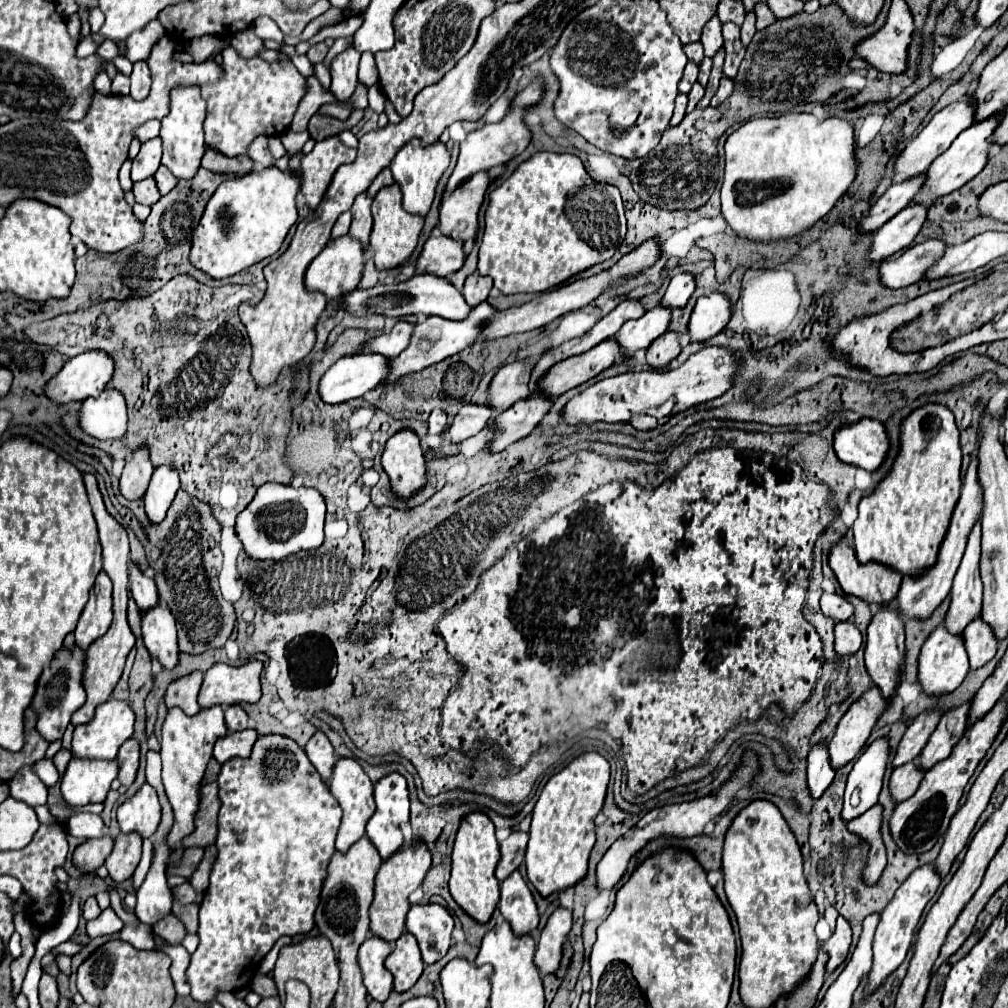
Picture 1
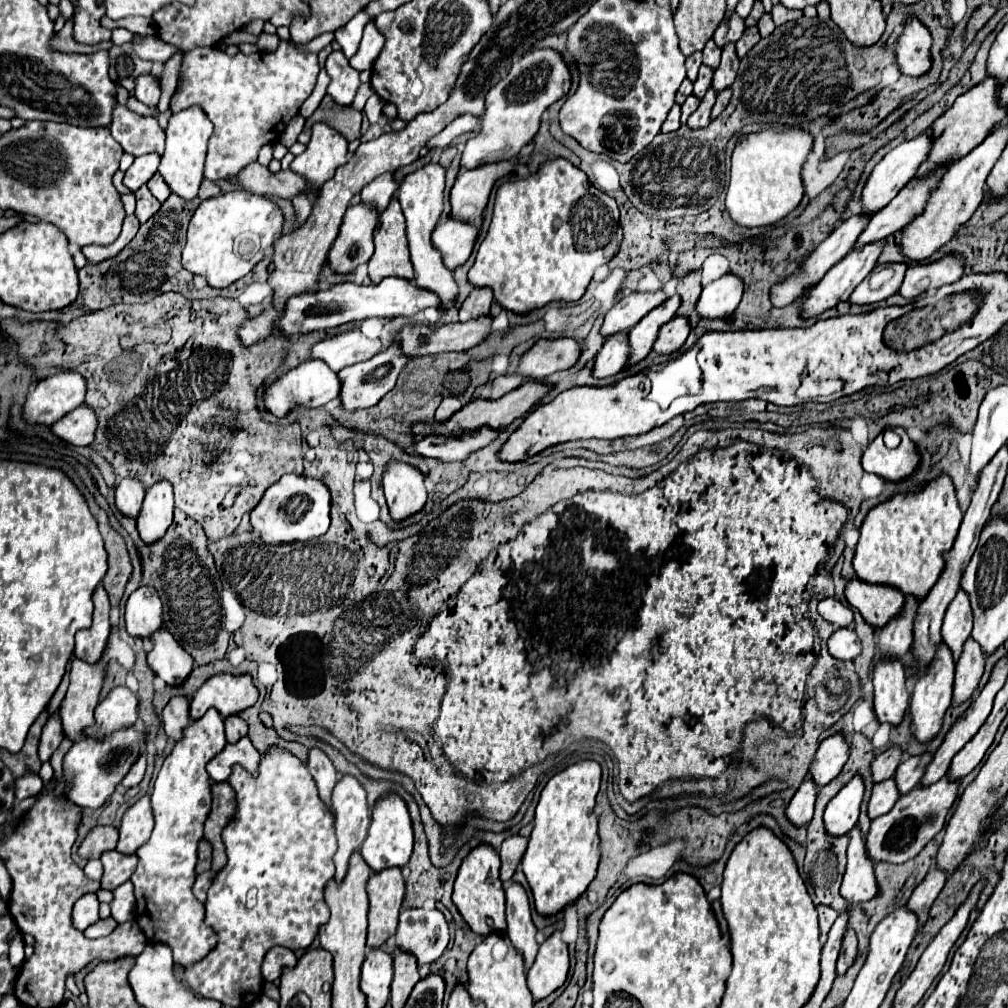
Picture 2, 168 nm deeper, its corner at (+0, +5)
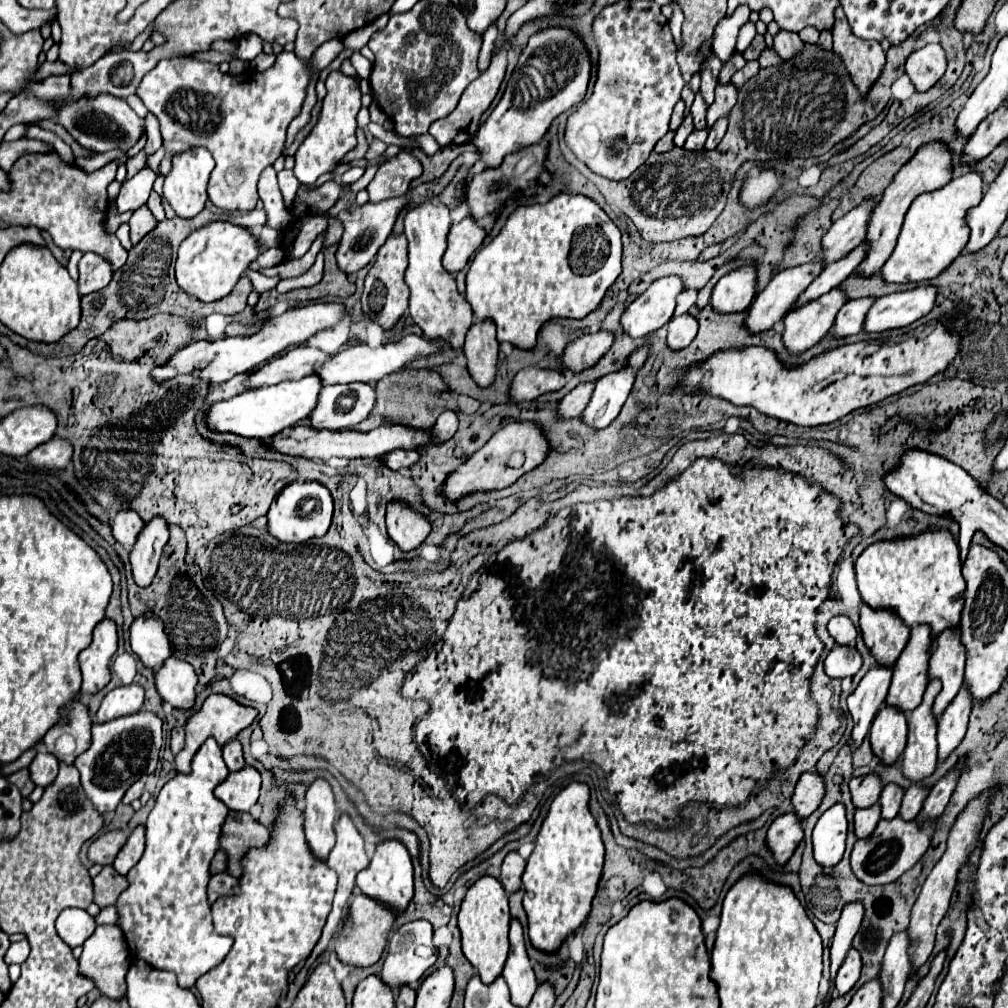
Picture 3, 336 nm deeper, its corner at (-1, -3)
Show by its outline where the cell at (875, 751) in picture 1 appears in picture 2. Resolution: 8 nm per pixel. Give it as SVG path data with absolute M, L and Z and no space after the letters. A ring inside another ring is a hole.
M857 775L827 803L823 815L827 835L841 837L849 833L857 825L861 801L863 801L863 781Z

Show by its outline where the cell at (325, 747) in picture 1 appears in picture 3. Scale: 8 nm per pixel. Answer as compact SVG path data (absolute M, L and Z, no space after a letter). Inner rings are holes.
M316 777L306 791L306 841L316 857L326 859L334 847L334 821L338 817L332 787Z

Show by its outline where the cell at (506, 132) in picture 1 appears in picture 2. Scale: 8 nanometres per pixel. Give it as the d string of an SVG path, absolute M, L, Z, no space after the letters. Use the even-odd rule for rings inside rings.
M531 49L513 65L485 97L485 111L481 113L481 135L467 141L461 169L473 169L483 163L515 157L539 131L543 111L565 97L571 89L571 71L555 49Z

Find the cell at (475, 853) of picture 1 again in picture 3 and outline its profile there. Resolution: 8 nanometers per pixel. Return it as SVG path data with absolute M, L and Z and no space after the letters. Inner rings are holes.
M484 875L468 889L458 913L458 927L462 931L462 951L468 961L478 969L482 983L490 983L502 973L504 961L508 957L508 925L508 897L496 877Z

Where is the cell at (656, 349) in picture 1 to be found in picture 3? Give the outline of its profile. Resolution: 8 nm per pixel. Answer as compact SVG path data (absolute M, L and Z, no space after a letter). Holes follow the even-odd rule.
M688 313L680 315L680 317L674 317L668 323L666 343L668 343L670 349L684 349L696 337L696 331L698 331L696 317L692 317Z

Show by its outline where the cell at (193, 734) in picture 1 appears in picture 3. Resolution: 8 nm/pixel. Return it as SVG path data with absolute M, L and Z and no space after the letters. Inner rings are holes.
M208 737L192 759L192 771L188 775L178 773L172 781L168 781L160 789L156 797L156 805L150 811L146 821L146 851L126 875L130 885L116 901L120 913L118 925L124 931L132 957L144 959L156 969L166 969L176 973L178 985L186 989L190 989L200 975L204 975L206 971L222 963L232 947L230 937L222 937L214 931L210 903L206 897L206 885L210 881L210 873L208 873L210 861L218 851L220 827L228 815L228 807L220 799L216 799L212 791L220 781L224 781L226 775L228 775L228 767L224 765L222 759L222 747L216 743L214 737Z

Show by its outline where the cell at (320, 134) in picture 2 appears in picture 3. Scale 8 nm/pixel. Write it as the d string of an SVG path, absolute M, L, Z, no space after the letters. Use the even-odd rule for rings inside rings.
M332 71L326 79L328 95L322 103L322 113L316 123L316 127L310 131L310 135L304 139L300 149L296 151L296 165L294 175L302 185L314 185L318 177L332 173L342 157L356 147L356 115L360 111L360 85L354 77L344 75L342 71Z

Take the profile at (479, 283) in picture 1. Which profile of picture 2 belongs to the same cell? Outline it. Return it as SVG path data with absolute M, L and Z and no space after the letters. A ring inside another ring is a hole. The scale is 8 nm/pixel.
M473 289L459 309L459 321L469 321L489 315L491 303L493 303L493 293L489 289Z

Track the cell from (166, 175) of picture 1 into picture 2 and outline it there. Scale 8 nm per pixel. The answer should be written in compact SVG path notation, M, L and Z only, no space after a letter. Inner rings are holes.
M155 173L155 175L149 179L147 187L149 187L151 195L153 195L157 201L161 201L161 203L165 203L165 199L171 195L171 191L167 189L167 185L165 185L165 181L163 181L163 177L161 177L159 173Z

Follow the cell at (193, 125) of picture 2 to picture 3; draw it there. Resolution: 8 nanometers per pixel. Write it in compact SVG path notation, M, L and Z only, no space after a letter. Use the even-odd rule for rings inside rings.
M186 149L172 157L172 169L164 179L164 199L178 217L194 217L204 209L208 199L206 183L214 169L214 159L208 149Z

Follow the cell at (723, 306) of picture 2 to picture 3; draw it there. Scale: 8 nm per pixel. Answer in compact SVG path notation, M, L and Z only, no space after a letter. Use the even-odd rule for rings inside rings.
M746 265L736 269L714 285L710 305L716 313L736 313L748 309L756 293L756 271L754 267Z

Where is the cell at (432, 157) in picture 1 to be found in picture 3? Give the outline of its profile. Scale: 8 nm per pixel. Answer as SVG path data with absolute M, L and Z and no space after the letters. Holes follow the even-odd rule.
M426 197L422 203L418 203L416 207L412 207L406 213L406 217L404 217L404 233L408 237L408 255L410 255L410 265L406 269L406 283L410 287L410 315L412 315L414 323L422 327L426 337L430 337L430 339L442 337L442 339L446 339L450 343L452 349L458 349L464 343L464 335L466 335L468 327L472 325L472 307L458 293L454 277L442 267L442 261L440 261L444 251L446 251L448 229L450 229L450 209L436 197Z

